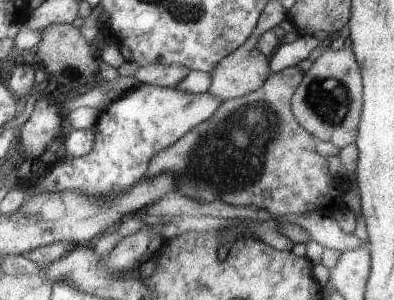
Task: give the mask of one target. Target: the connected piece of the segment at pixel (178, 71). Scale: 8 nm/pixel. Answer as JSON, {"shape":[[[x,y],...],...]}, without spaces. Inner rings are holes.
{"shape":[[[149,64],[140,66],[134,77],[143,84],[177,88],[189,76],[189,69],[182,65]]]}

